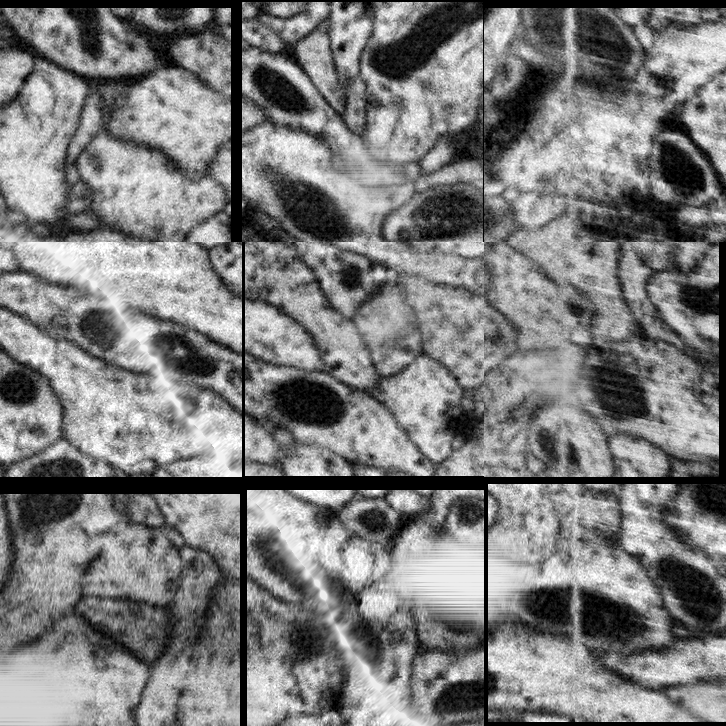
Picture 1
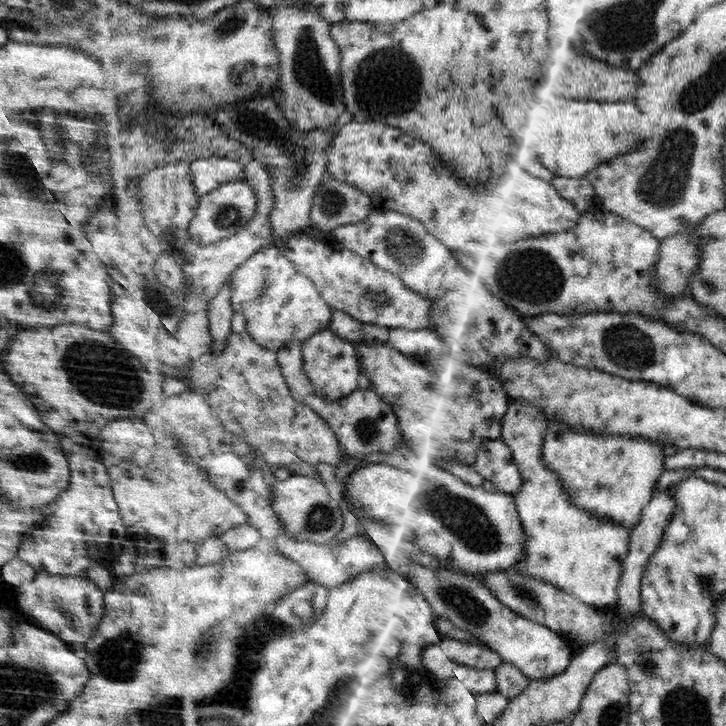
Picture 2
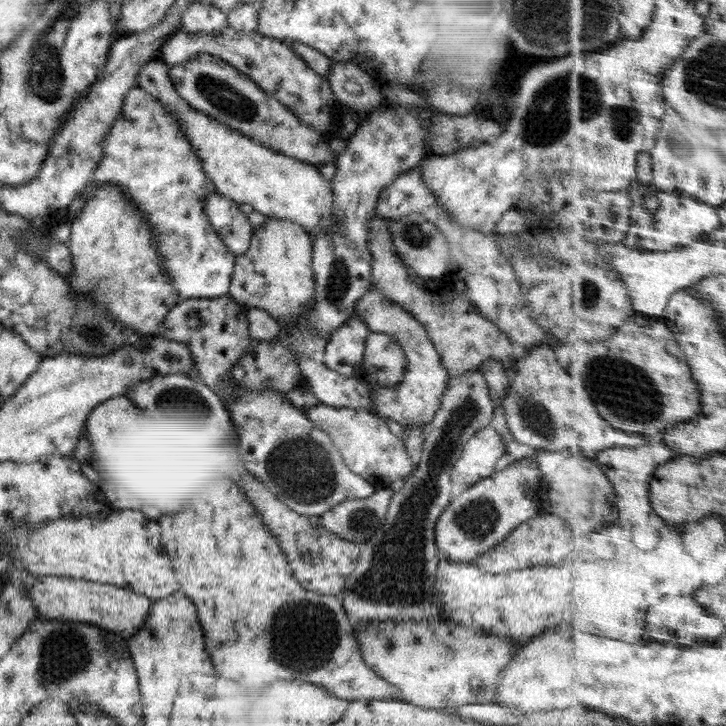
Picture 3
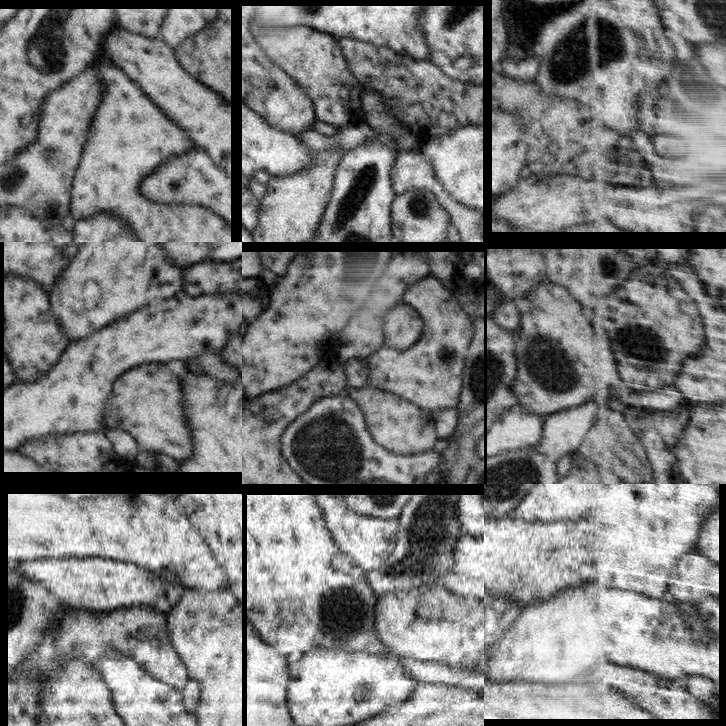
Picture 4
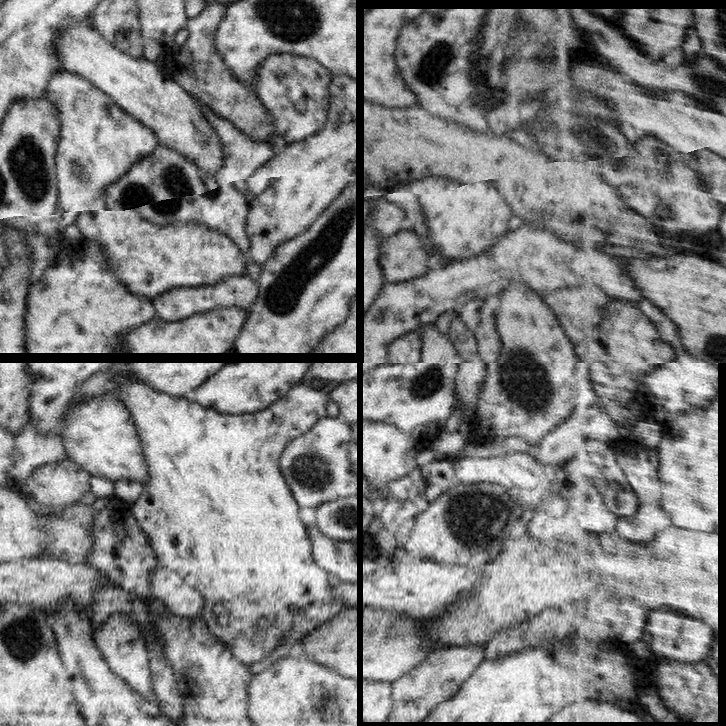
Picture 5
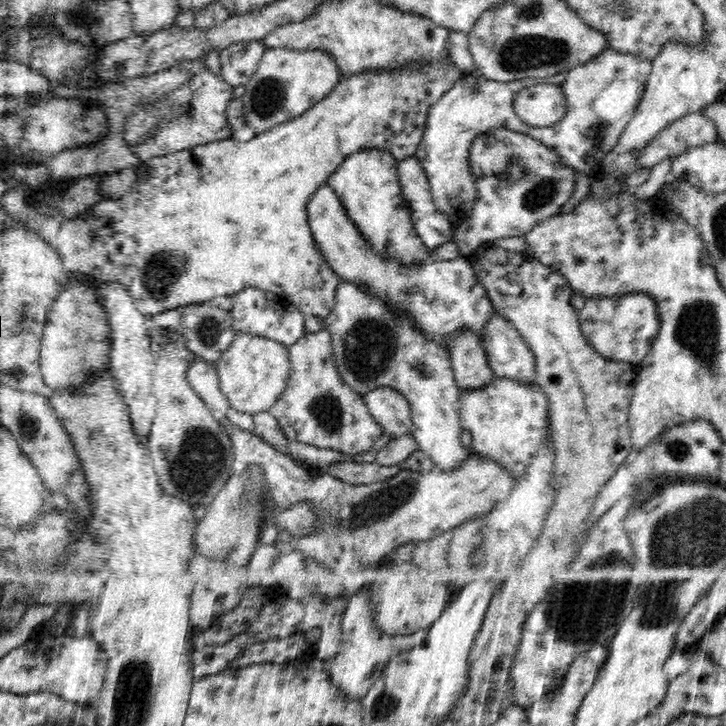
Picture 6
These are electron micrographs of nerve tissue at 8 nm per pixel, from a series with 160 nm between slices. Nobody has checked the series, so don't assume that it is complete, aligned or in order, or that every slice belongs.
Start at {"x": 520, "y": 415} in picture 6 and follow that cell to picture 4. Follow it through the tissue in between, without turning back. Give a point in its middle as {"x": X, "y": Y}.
{"x": 475, "y": 165}

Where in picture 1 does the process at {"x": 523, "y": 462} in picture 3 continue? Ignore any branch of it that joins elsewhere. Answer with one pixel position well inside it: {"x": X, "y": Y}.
{"x": 471, "y": 523}

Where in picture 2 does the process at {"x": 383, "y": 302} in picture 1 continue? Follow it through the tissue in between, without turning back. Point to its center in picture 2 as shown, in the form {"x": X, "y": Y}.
{"x": 333, "y": 364}

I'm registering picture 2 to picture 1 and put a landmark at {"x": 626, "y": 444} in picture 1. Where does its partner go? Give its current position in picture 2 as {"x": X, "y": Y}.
{"x": 85, "y": 315}

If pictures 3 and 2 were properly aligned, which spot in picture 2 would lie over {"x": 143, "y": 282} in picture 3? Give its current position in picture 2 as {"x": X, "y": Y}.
{"x": 584, "y": 404}

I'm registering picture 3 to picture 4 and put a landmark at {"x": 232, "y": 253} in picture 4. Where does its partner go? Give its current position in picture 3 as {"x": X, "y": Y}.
{"x": 210, "y": 294}

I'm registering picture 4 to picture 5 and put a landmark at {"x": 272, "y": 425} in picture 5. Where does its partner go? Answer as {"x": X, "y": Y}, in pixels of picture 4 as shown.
{"x": 289, "y": 406}

